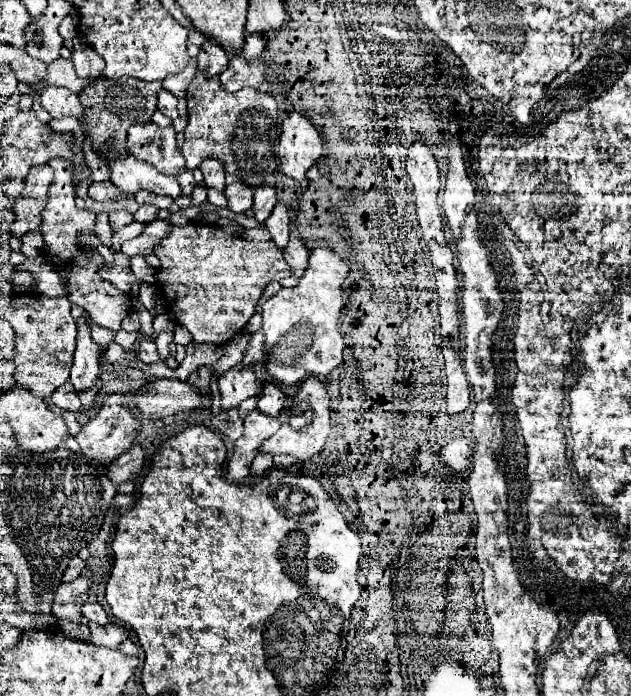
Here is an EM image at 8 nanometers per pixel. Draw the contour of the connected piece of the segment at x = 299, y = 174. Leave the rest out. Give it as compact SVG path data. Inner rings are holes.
M290 111L282 123L282 135L278 141L280 171L296 181L302 181L320 155L322 139L314 125L304 115Z

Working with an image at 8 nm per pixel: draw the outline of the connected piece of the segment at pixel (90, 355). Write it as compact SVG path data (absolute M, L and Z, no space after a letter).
M80 319L74 365L72 365L72 373L70 373L70 383L74 385L76 393L90 389L96 383L100 371L102 371L100 369L100 347L92 341L86 321Z

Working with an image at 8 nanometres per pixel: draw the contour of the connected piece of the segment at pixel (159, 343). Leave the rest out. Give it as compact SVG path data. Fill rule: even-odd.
M160 331L158 339L156 339L156 347L160 355L160 359L165 361L170 356L170 343L174 341L174 333L172 331Z

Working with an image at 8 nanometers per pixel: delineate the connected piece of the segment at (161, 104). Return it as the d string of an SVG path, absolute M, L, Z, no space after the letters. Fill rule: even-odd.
M160 91L158 93L158 111L164 113L166 117L170 119L176 119L178 117L178 111L176 111L176 95L172 95L170 91Z

